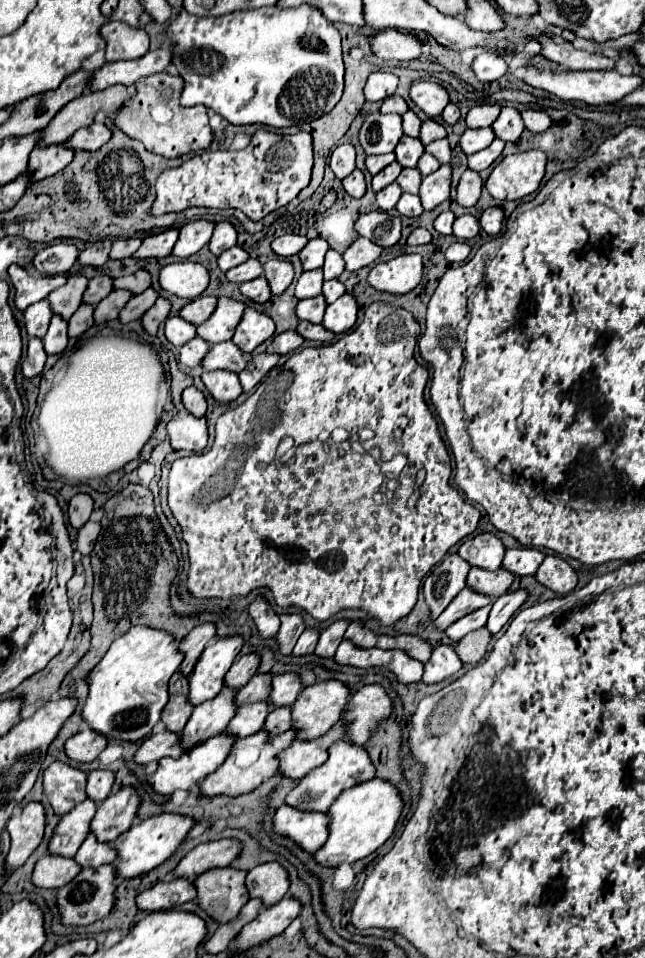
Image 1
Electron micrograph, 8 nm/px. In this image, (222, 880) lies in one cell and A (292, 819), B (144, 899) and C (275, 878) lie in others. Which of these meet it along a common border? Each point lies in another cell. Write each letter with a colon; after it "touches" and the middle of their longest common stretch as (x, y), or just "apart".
A: apart
B: touches (196, 888)
C: touches (246, 885)

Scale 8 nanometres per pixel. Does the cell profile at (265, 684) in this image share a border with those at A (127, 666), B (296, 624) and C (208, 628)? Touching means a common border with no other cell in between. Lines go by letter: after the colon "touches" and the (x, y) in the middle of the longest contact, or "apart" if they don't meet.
A: apart
B: apart
C: apart

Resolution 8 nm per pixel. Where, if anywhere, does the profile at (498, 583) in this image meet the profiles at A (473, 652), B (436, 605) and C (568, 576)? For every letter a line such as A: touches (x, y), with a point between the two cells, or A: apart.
A: apart
B: touches (467, 575)
C: apart

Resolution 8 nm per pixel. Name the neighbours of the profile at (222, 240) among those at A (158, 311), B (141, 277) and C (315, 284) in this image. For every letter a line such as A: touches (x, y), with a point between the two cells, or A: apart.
A: apart
B: apart
C: apart

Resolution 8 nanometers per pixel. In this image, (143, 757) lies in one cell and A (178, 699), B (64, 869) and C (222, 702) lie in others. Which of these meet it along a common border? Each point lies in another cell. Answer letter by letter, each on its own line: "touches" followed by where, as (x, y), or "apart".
A: touches (167, 728)
B: apart
C: touches (181, 741)

